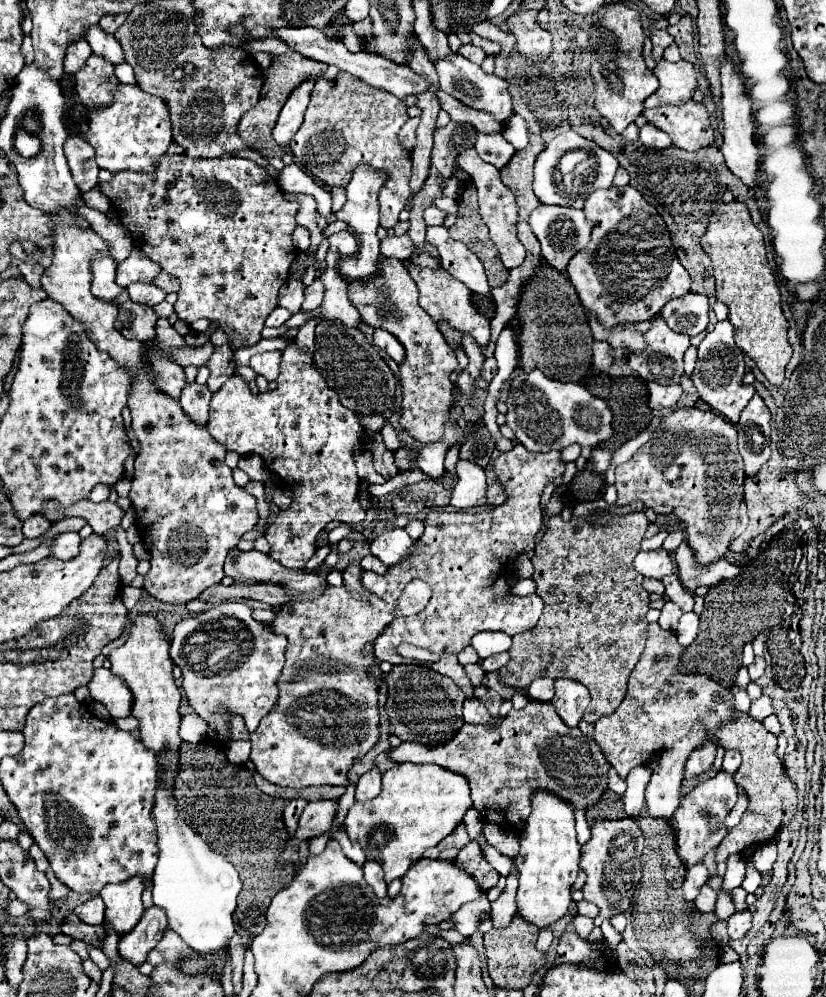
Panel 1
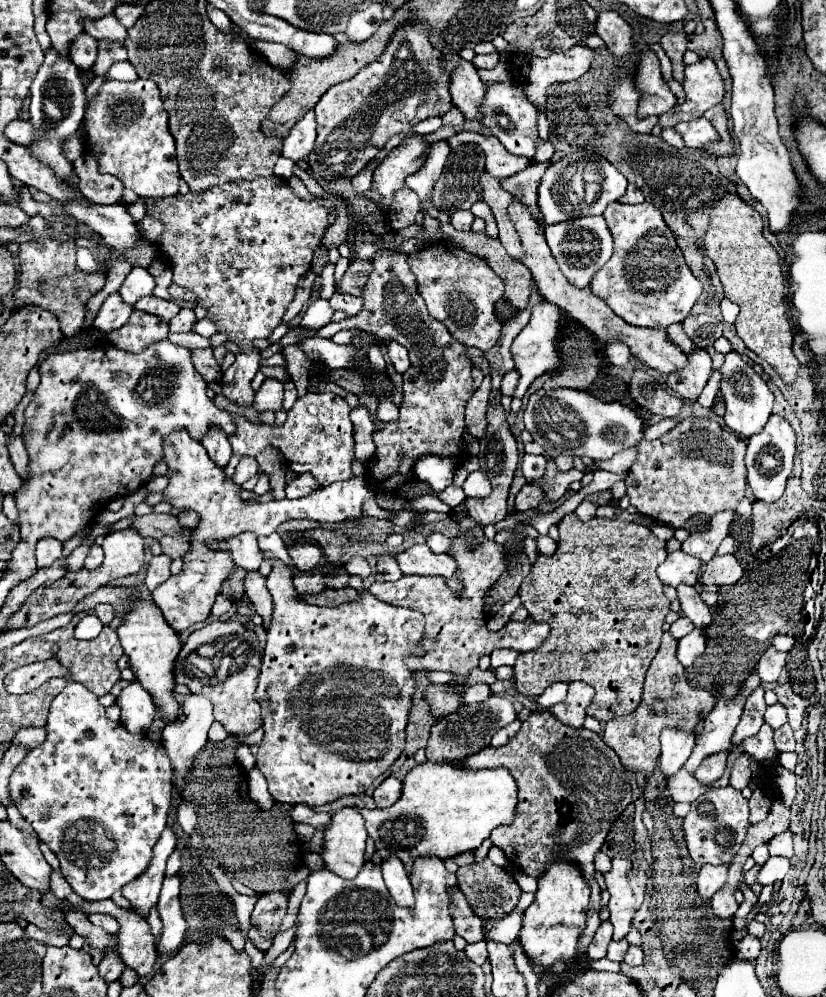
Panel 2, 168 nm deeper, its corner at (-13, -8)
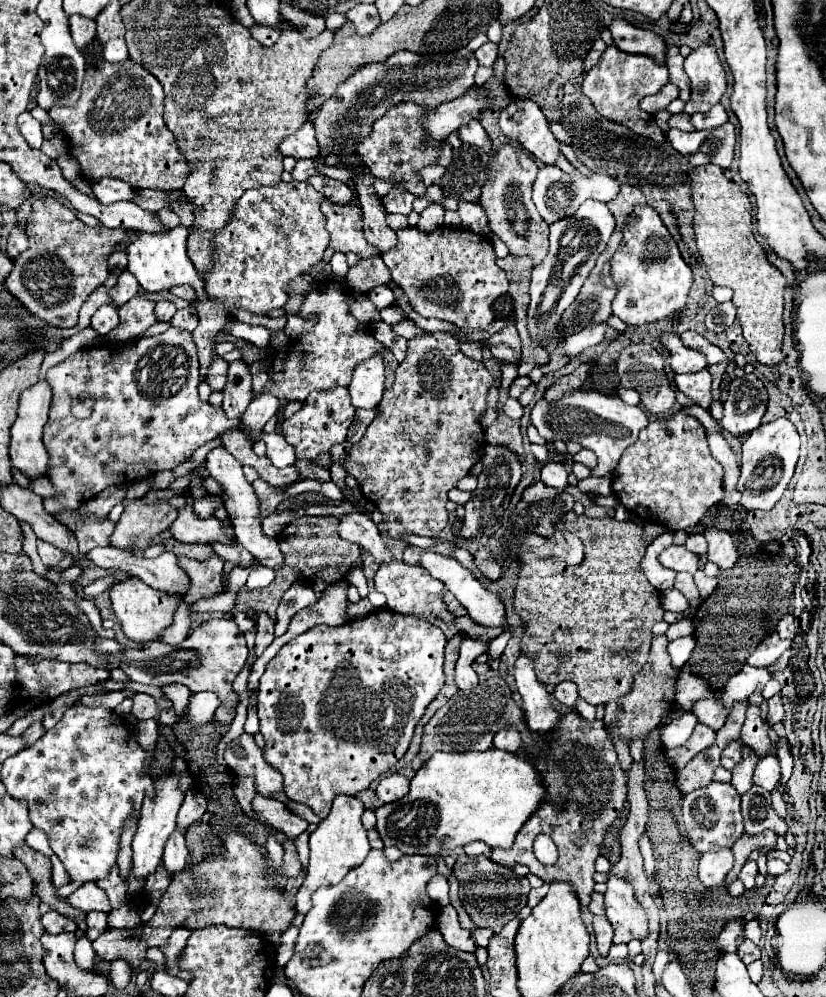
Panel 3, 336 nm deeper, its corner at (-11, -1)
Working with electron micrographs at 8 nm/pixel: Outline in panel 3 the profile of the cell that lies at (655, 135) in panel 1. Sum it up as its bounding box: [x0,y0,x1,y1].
[668,113,694,131]

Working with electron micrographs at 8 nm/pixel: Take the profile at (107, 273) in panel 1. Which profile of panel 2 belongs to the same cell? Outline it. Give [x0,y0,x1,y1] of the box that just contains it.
[96,292,134,332]

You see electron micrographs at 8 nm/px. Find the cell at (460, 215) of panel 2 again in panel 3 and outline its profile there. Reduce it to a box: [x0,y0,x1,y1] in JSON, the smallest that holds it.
[458,201,492,237]

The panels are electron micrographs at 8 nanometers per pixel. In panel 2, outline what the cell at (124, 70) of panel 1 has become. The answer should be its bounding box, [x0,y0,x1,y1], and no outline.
[108,62,138,82]

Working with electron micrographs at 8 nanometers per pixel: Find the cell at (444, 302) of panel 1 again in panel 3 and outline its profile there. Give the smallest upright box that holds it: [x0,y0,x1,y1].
[382,227,508,329]

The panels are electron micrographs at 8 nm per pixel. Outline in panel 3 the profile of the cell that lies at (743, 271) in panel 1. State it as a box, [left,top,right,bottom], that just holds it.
[690,165,786,365]

